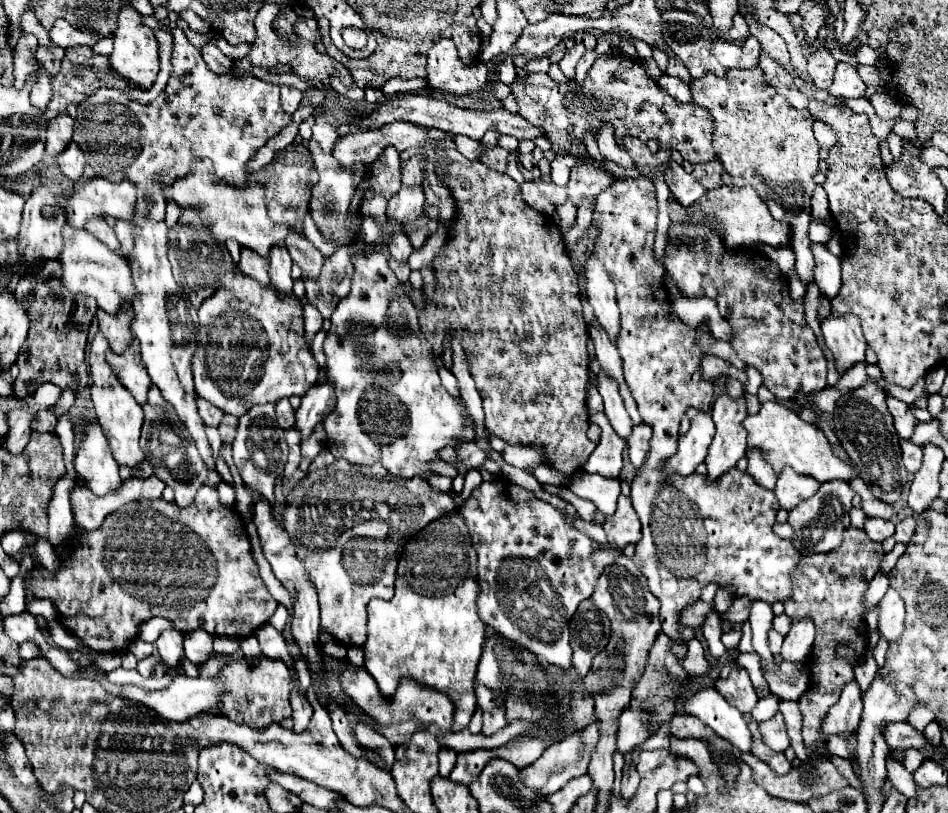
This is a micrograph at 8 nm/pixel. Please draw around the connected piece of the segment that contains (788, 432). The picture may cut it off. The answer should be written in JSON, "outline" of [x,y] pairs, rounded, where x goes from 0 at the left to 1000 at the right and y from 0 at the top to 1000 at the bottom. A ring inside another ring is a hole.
{"outline":[[[823,493],[804,496],[804,503],[797,510],[789,510],[783,523],[789,530],[789,547],[802,550],[808,557],[808,565],[819,577],[819,582],[823,582],[827,572],[833,572],[844,584],[859,587],[863,594],[878,589],[897,592],[903,584],[899,567],[886,565],[880,557],[878,545],[871,540],[871,535],[865,528],[861,528],[861,523],[846,518],[838,506],[827,501]]]}

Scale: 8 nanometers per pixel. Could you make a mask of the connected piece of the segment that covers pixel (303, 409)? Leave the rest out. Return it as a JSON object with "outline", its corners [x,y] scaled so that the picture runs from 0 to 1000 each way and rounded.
{"outline":[[[346,469],[325,478],[319,488],[319,498],[312,503],[310,528],[316,533],[316,538],[323,540],[329,533],[329,528],[335,520],[340,520],[344,510],[350,508],[352,498],[354,498],[354,488]]]}

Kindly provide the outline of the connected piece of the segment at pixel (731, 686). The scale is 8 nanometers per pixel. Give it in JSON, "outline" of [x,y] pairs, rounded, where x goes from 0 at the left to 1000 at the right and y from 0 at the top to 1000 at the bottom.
{"outline":[[[774,818],[766,835],[755,835],[753,847],[783,877],[791,877],[800,865],[800,855],[791,840],[789,825],[781,818]]]}

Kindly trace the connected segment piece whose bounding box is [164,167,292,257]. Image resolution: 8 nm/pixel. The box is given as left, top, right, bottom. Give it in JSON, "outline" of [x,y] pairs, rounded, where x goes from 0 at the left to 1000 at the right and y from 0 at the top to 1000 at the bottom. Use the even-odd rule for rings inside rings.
{"outline":[[[217,205],[215,210],[203,210],[196,218],[186,220],[179,230],[173,232],[175,245],[184,245],[190,255],[211,255],[213,267],[217,274],[224,272],[224,284],[230,292],[230,296],[247,294],[255,304],[262,304],[270,309],[276,316],[283,316],[283,309],[293,299],[300,296],[302,289],[308,284],[306,277],[293,277],[287,274],[287,269],[281,262],[281,250],[272,240],[268,242],[264,232],[253,232],[249,228],[243,228],[238,223],[232,223],[226,215],[224,205]]]}

